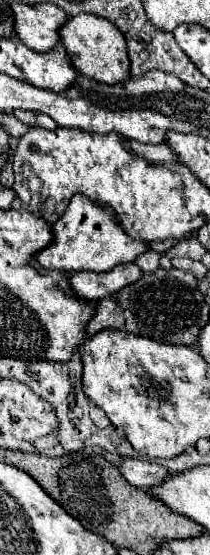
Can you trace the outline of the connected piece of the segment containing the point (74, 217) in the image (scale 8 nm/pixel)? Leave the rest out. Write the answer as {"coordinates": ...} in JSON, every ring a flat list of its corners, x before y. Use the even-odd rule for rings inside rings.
{"coordinates":[[74,195,66,213,52,225,52,241,48,247,38,251,34,259,44,269,58,269,58,271,110,271,120,263,134,261,140,253,148,249,148,243,130,239,114,219,110,209,102,209,94,205,84,195]]}

